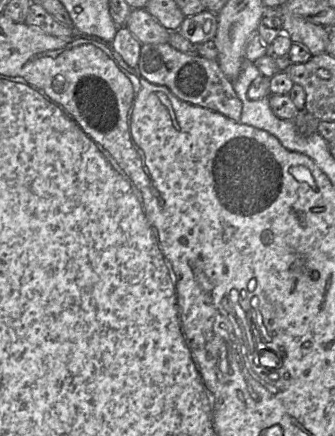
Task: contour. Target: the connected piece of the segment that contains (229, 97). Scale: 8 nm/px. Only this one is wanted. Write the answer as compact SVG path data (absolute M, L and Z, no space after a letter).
M168 43L144 44L140 49L136 69L148 82L165 86L180 100L240 122L242 103L233 89L233 82L224 75L217 60L185 54L172 48Z

